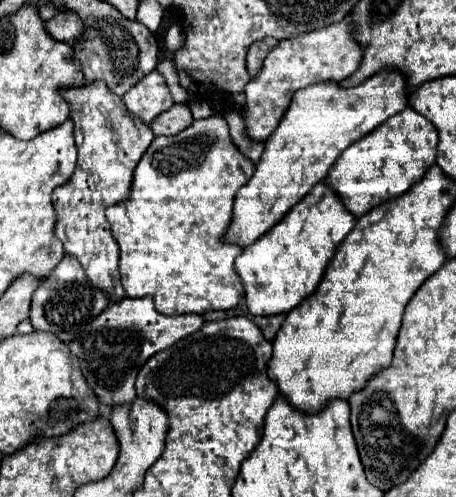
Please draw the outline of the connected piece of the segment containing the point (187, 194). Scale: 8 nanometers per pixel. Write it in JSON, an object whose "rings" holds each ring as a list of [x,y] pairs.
{"rings":[[[222,116],[196,120],[176,136],[154,138],[134,170],[130,196],[106,208],[106,218],[120,246],[120,280],[126,294],[130,298],[154,298],[156,310],[166,316],[234,308],[244,296],[242,282],[234,272],[234,260],[242,248],[224,244],[222,236],[232,220],[234,196],[238,188],[248,182],[252,172],[254,164],[234,146]]]}

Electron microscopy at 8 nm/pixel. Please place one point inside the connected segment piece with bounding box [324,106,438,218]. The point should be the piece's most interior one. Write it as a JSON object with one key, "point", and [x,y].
{"point":[389,161]}

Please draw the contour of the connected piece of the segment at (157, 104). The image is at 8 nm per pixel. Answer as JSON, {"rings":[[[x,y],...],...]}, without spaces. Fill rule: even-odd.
{"rings":[[[156,70],[144,76],[134,88],[130,88],[122,100],[128,112],[146,124],[150,124],[160,112],[168,110],[174,104],[164,78]]]}

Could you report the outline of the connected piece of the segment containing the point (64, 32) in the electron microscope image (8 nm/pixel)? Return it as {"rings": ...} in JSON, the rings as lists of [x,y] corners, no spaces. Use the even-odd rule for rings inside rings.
{"rings":[[[58,12],[52,20],[46,22],[46,32],[58,42],[72,44],[78,34],[82,34],[82,22],[74,12]]]}

